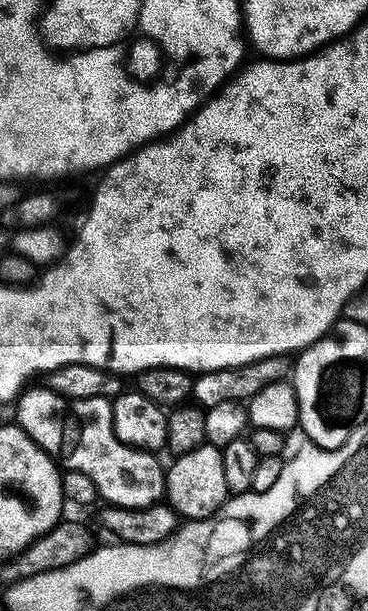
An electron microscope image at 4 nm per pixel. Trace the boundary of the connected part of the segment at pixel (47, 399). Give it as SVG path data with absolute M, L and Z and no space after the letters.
M29 388L16 399L16 425L22 426L35 440L39 448L43 448L54 459L59 460L65 470L74 470L89 476L97 489L98 499L111 506L122 506L128 510L138 510L144 506L156 506L165 498L166 467L156 453L148 450L133 450L119 436L115 436L113 423L113 403L108 397L88 398L87 400L71 400L48 388L33 390Z

